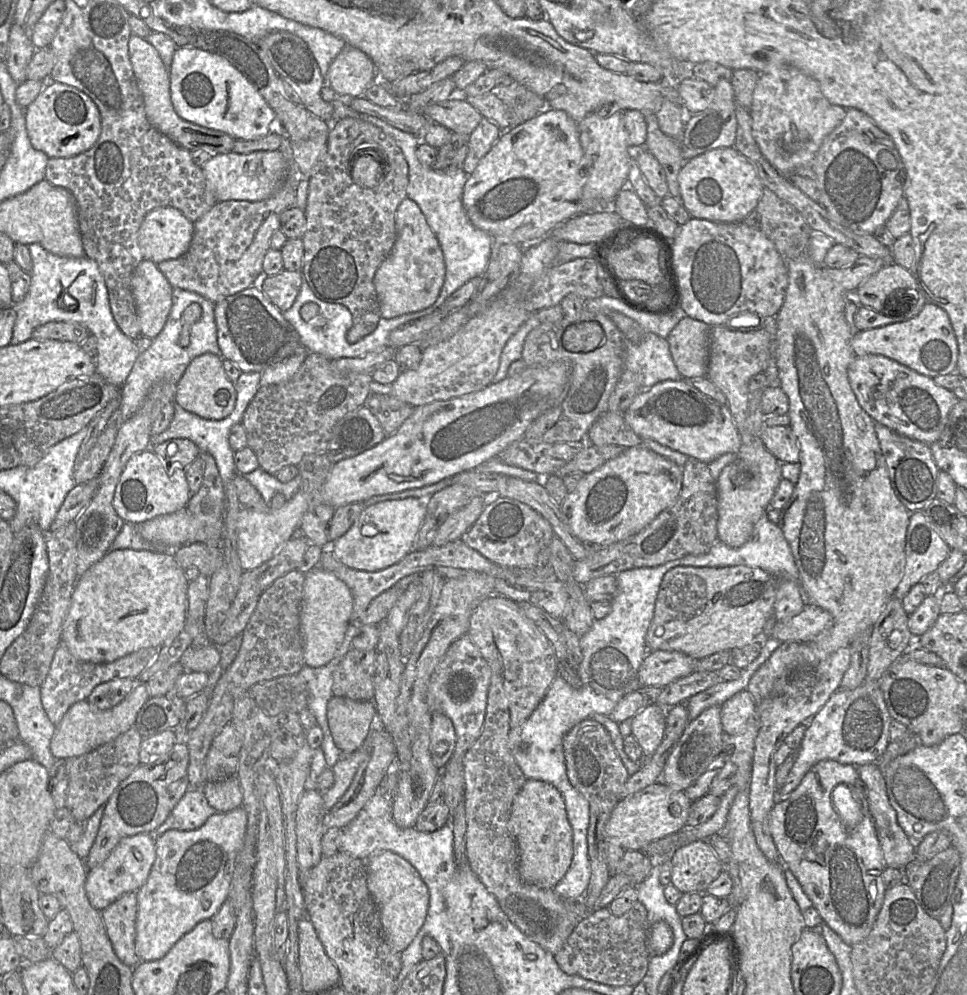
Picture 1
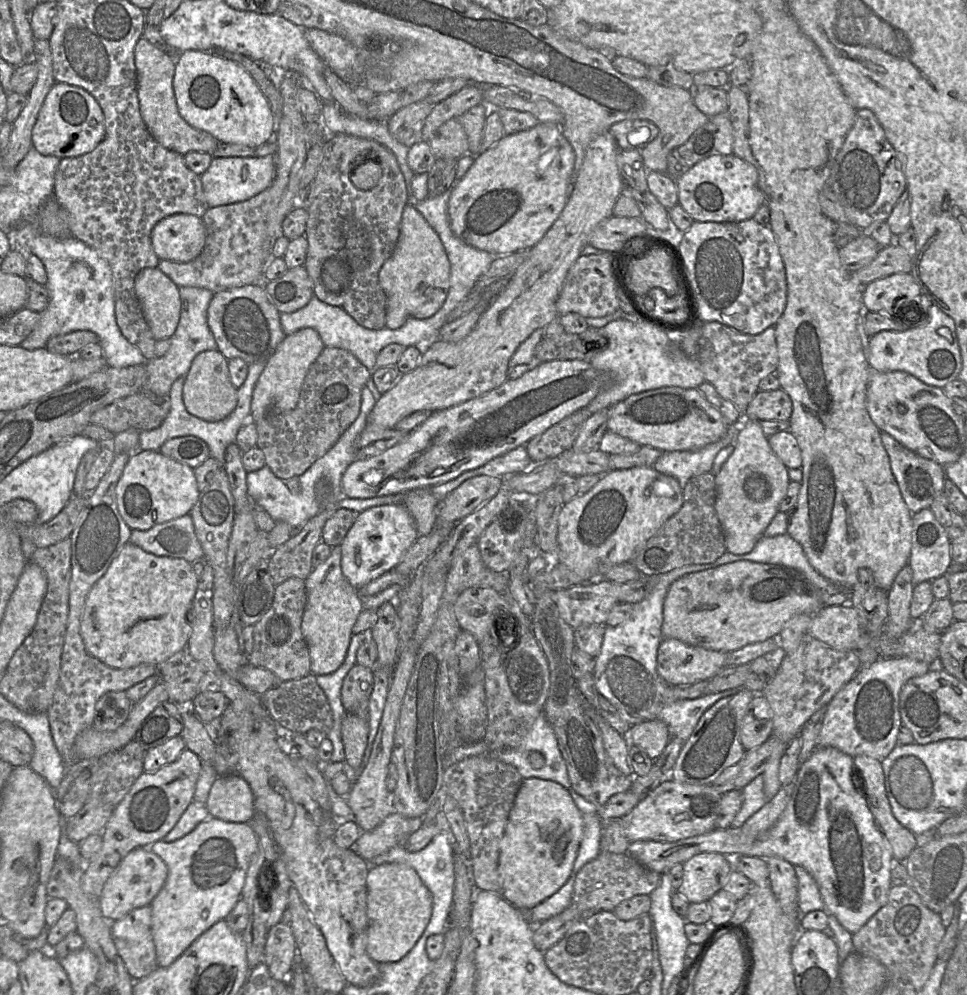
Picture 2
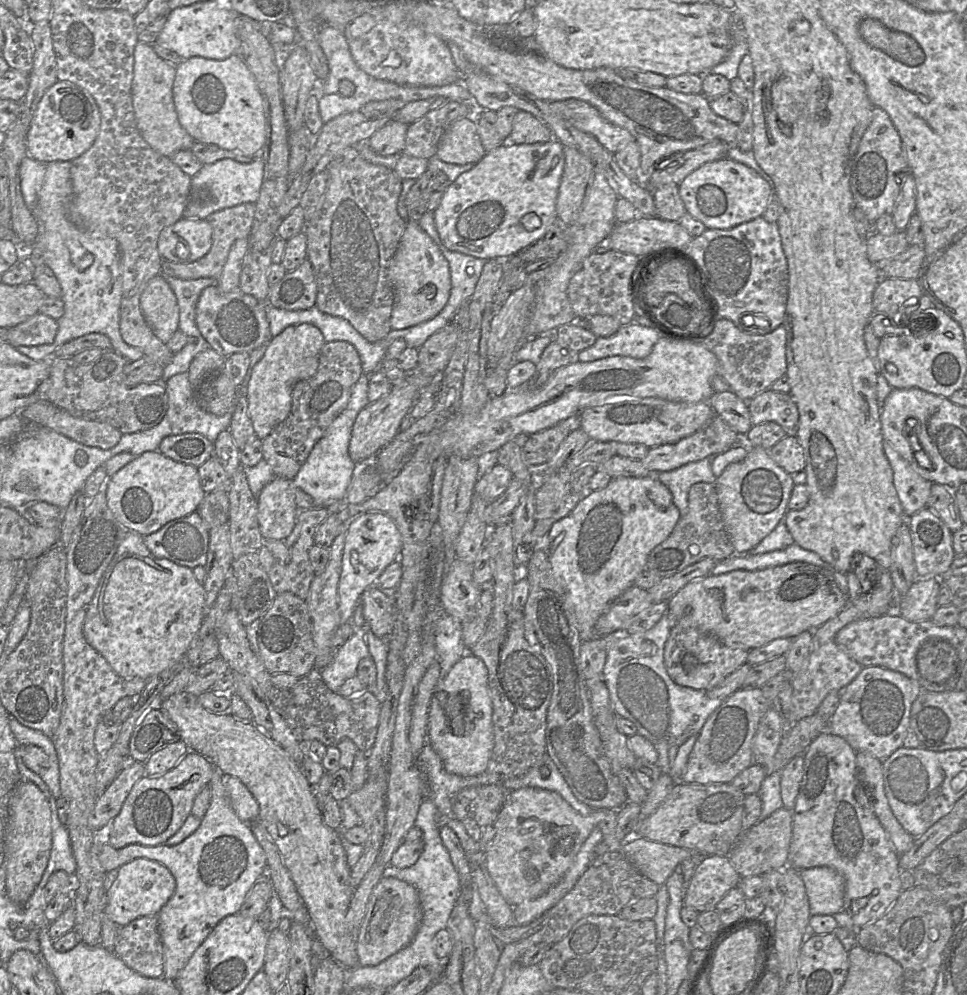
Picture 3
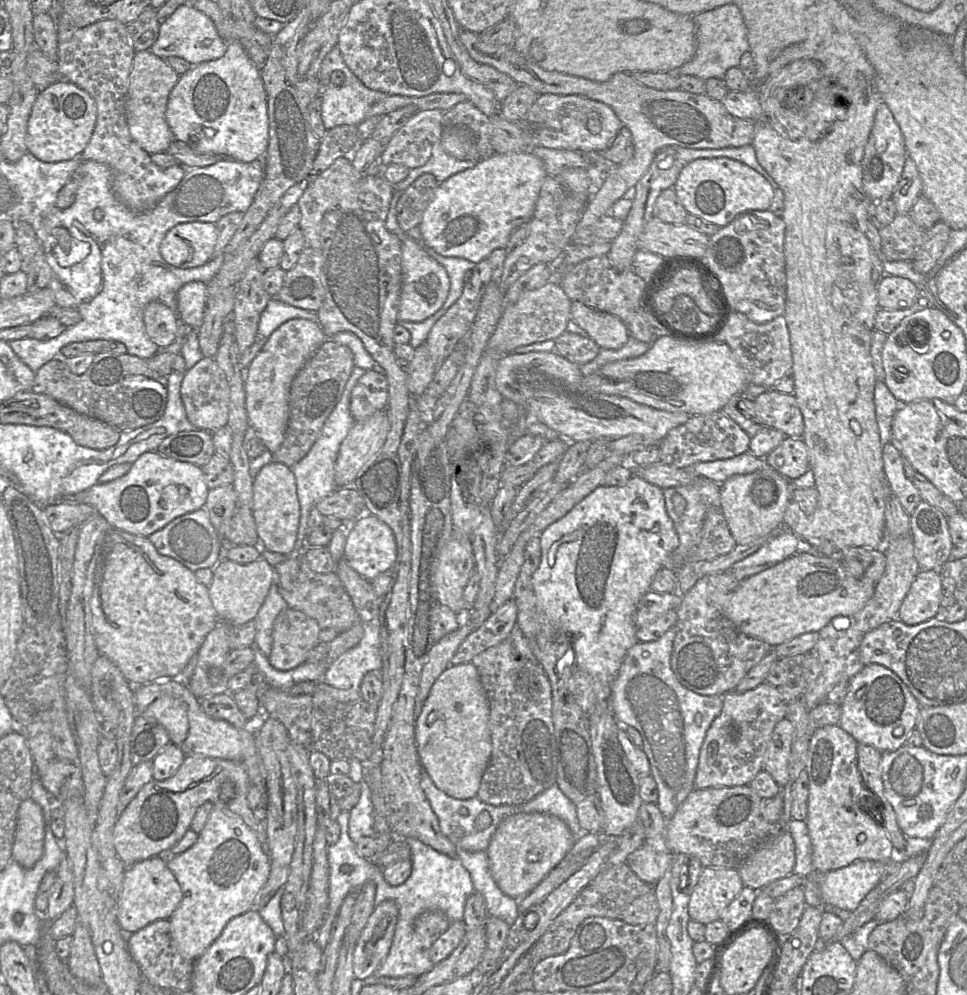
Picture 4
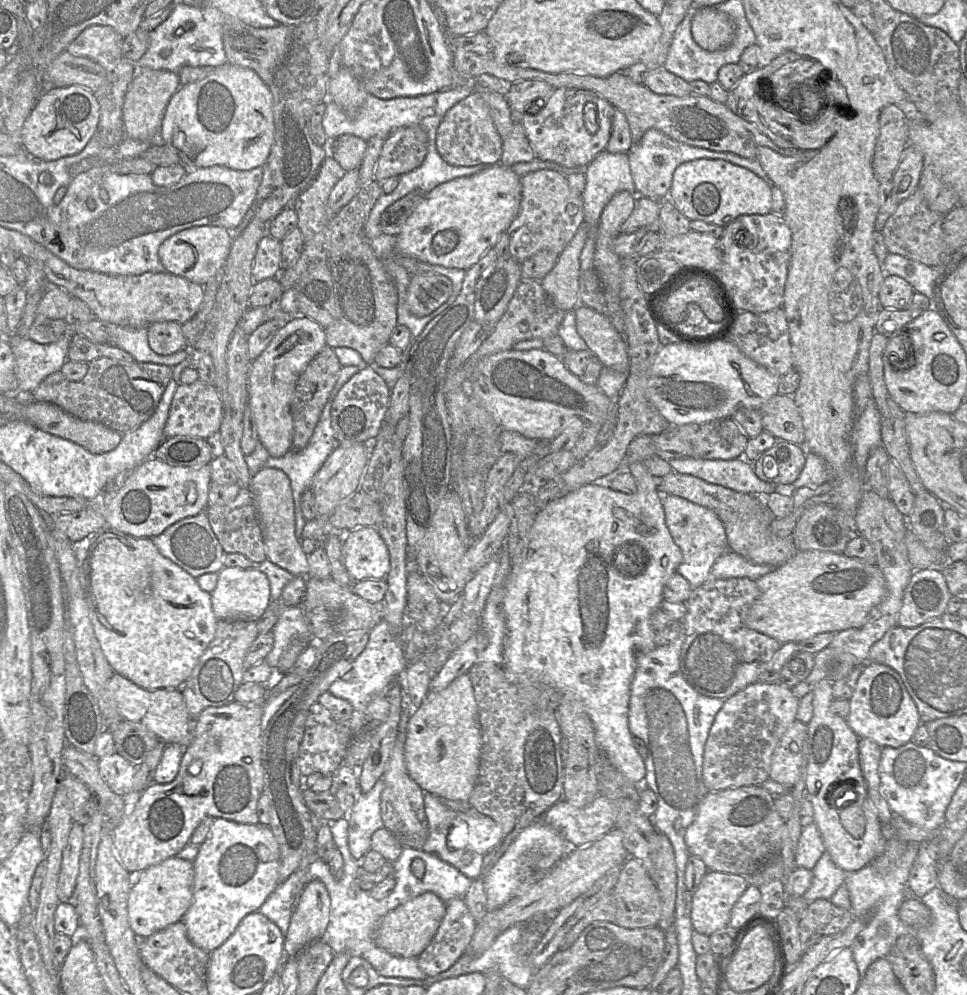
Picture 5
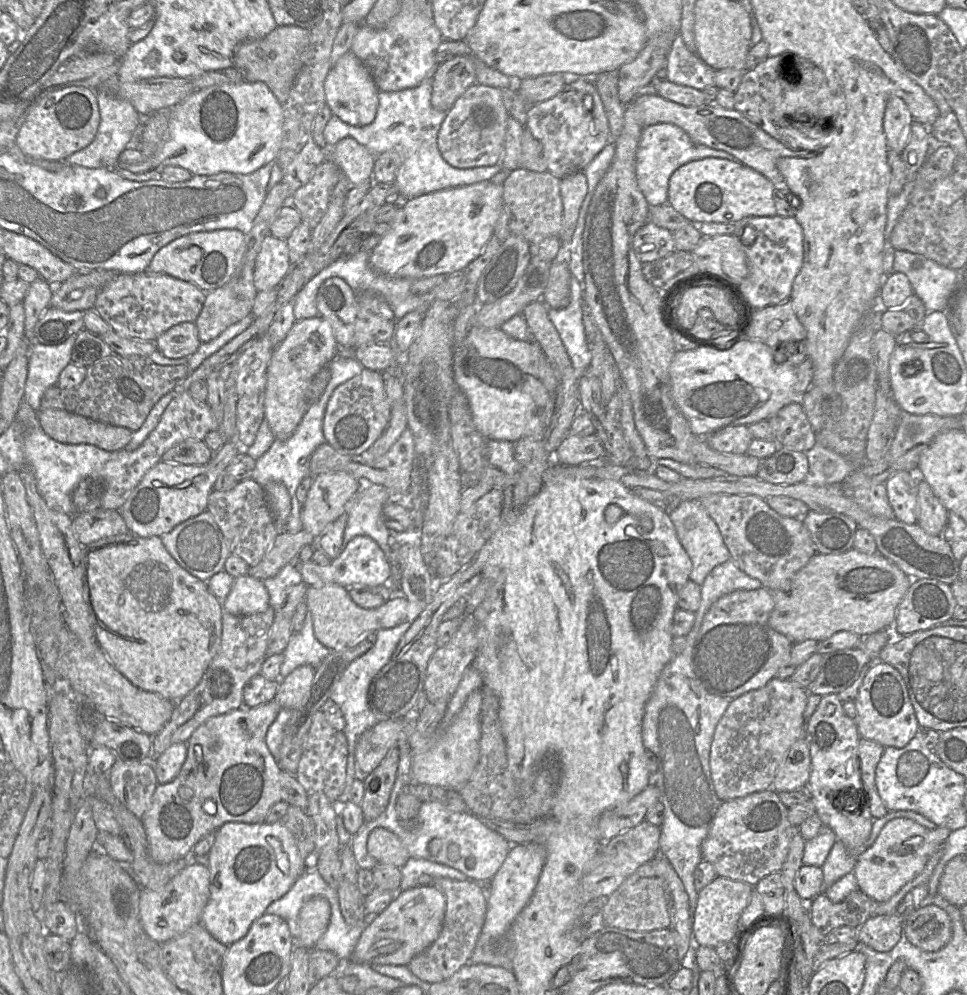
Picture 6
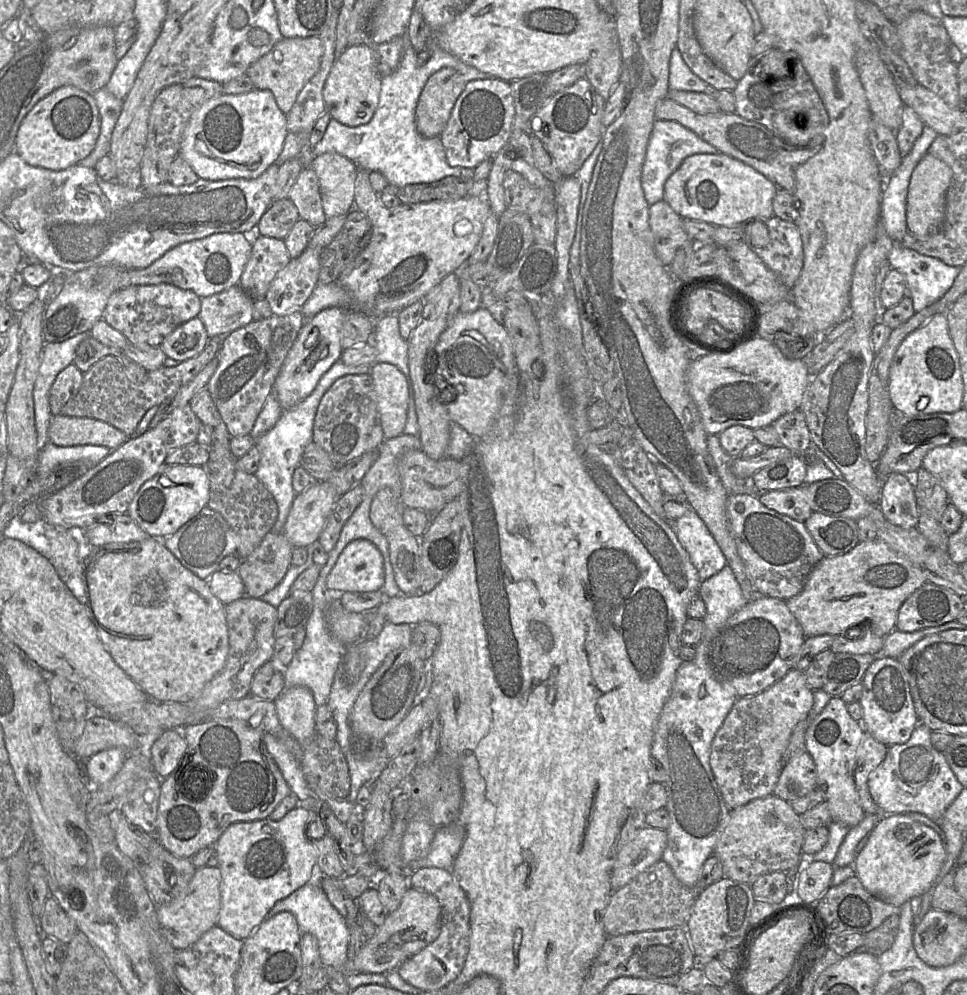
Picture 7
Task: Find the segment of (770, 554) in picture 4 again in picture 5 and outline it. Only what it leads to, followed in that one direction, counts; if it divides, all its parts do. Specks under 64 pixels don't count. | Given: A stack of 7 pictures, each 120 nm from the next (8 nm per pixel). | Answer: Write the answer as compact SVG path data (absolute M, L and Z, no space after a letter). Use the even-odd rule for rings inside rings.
M729 550L715 561L710 572L710 578L729 579L746 577L755 581L773 570L774 568L769 565L755 564Z

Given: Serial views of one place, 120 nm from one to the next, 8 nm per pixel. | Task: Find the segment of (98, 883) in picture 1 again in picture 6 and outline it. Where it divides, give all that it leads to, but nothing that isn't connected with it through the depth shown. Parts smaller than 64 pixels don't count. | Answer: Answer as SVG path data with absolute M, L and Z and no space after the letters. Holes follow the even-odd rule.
M194 862L188 864L162 888L141 889L139 915L147 935L162 944L183 934L192 925L200 923L203 909L210 898L209 878L208 866Z

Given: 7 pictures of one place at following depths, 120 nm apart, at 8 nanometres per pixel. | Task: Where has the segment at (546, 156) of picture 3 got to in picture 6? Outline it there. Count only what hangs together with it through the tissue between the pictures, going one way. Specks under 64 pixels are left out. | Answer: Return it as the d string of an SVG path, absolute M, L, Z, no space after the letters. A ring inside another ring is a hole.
M492 181L446 188L409 199L398 209L391 229L371 251L370 266L382 275L402 279L463 273L494 234L503 206L503 185Z

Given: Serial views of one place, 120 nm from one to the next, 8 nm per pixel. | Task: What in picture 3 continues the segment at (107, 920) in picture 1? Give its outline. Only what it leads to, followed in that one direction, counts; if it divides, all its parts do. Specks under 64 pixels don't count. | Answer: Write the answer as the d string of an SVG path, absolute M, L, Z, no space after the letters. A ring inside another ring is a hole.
M142 916L119 927L113 951L127 967L144 977L164 975L163 944L157 916Z

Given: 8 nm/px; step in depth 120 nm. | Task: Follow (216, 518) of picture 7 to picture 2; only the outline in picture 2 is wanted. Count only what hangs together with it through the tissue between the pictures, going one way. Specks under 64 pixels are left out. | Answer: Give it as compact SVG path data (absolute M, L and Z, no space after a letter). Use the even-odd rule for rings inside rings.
M189 513L148 530L131 529L129 542L154 555L183 558L190 563L204 557Z

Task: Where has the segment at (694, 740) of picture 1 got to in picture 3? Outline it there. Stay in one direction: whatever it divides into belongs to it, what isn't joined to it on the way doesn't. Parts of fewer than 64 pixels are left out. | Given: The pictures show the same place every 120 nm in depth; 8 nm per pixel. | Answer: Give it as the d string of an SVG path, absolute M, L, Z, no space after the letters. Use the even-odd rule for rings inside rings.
M742 688L708 717L689 755L681 782L685 784L726 784L753 763L752 741L762 716L771 708L761 688Z

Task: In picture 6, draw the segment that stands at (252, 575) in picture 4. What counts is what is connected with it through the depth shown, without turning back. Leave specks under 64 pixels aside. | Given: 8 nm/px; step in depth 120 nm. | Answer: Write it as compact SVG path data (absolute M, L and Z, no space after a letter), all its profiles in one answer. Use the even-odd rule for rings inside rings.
M246 574L234 578L222 605L224 611L233 615L262 613L270 607L269 594L263 581Z

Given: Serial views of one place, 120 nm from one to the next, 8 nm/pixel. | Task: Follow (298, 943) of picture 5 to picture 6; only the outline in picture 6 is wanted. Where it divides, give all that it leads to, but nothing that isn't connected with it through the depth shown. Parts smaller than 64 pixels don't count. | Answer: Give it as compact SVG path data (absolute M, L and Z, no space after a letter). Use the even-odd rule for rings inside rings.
M316 896L306 901L298 915L299 936L296 945L306 949L315 946L327 929L330 918L330 906L326 898Z

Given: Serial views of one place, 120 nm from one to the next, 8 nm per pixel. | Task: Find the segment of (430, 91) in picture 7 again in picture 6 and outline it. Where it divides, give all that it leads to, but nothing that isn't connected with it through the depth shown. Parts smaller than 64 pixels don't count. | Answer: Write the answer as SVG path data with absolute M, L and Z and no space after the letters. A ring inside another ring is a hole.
M457 55L437 66L433 75L431 105L448 112L455 101L476 83L475 58Z

